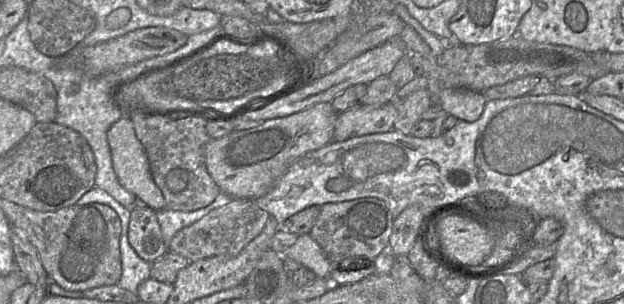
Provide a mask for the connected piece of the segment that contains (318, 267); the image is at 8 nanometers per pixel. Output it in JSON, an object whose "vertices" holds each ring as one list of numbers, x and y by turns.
{"vertices":[[310,234,299,235,297,241,282,255,309,268,318,278,329,278,332,264]]}

